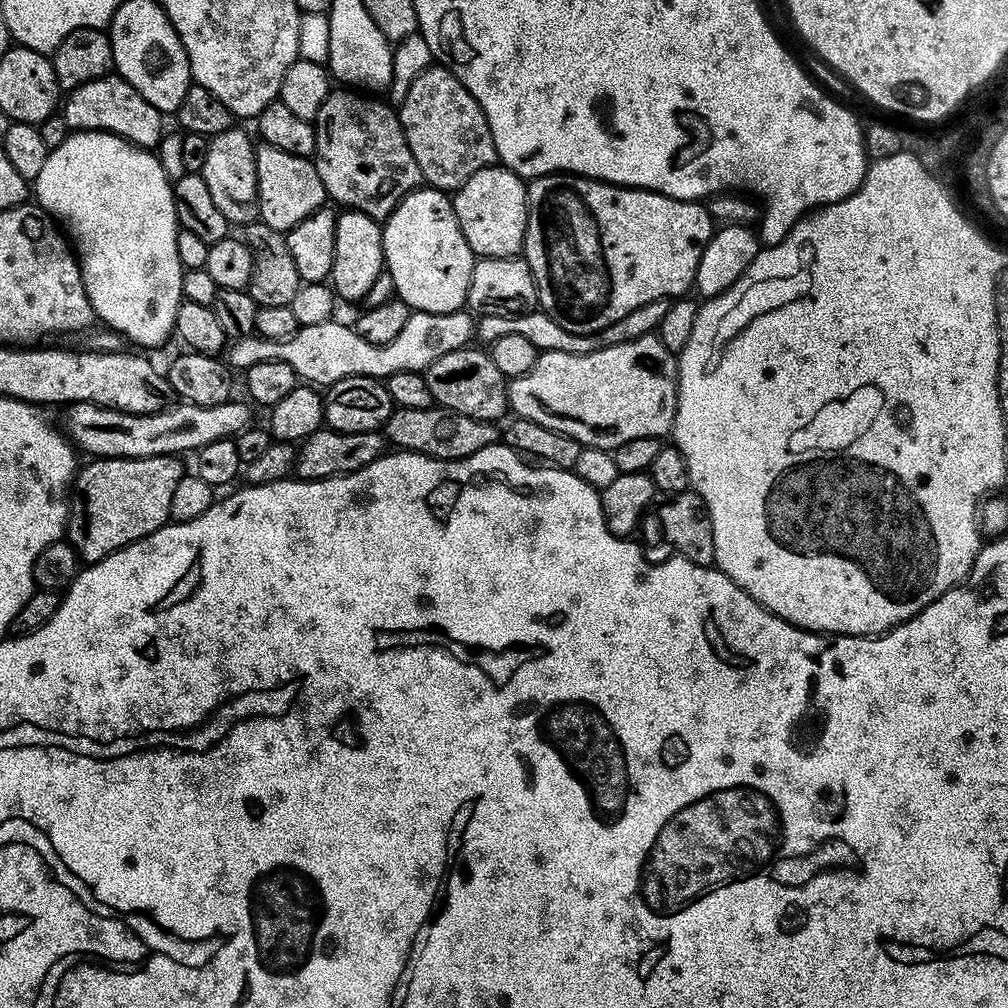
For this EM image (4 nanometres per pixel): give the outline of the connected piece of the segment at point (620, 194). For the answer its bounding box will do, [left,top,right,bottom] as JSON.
[528,172,714,334]

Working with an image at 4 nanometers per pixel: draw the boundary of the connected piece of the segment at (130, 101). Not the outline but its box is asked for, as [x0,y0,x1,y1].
[62,74,166,149]

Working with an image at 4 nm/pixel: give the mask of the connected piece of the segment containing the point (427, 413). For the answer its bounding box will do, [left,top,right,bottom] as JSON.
[382,406,502,460]

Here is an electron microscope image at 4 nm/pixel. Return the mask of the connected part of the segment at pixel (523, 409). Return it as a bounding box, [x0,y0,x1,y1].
[508,334,677,450]

